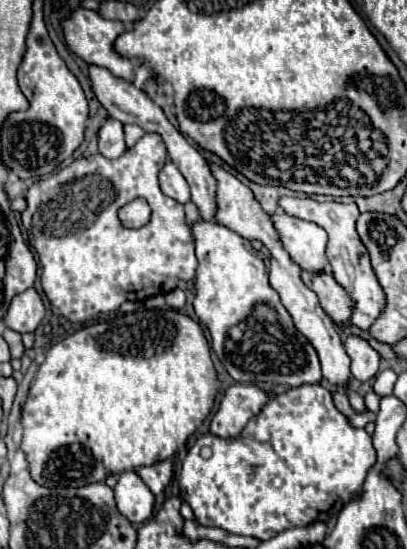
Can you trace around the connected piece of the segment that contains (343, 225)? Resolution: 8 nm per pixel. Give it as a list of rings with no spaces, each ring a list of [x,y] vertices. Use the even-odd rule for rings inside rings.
[[[289,196],[279,198],[279,206],[293,218],[315,222],[321,228],[325,228],[325,232],[329,234],[327,258],[331,260],[333,276],[335,276],[337,284],[341,284],[349,292],[349,296],[355,300],[355,312],[351,316],[351,324],[361,330],[369,330],[369,326],[377,320],[377,316],[381,314],[381,310],[385,306],[385,294],[371,270],[367,250],[363,248],[363,244],[355,232],[355,220],[359,216],[357,206],[339,204],[339,202],[315,202],[311,198],[289,198]]]

